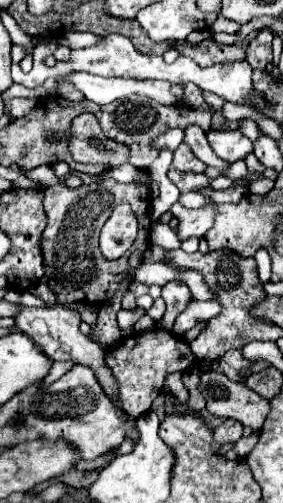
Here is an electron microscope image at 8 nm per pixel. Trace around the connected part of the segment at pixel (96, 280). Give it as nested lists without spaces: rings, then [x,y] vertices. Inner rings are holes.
[[[108,163],[102,181],[80,185],[76,189],[66,185],[52,185],[44,191],[44,209],[48,215],[48,227],[42,235],[42,255],[46,265],[46,277],[50,287],[56,291],[60,303],[106,303],[118,289],[116,281],[122,271],[126,271],[128,259],[118,261],[106,261],[100,255],[98,249],[98,233],[102,225],[106,223],[108,215],[112,213],[112,207],[120,203],[132,205],[132,209],[138,209],[136,215],[148,215],[150,207],[150,187],[128,183],[120,185],[108,173],[114,169],[114,163]],[[80,193],[80,195],[76,195]],[[114,199],[114,201],[112,201]],[[110,281],[110,283],[108,283]]]

